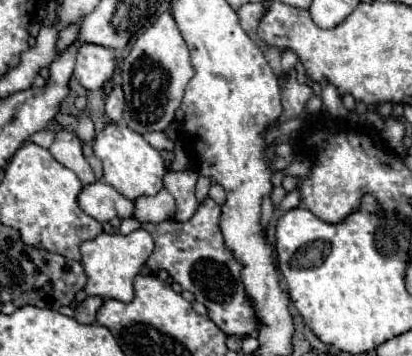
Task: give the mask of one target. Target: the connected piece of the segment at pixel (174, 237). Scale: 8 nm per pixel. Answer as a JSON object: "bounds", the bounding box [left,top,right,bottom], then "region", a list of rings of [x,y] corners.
{"bounds":[141,197,259,335],"region":[[[205,197],[197,213],[185,223],[169,219],[157,225],[145,223],[141,227],[147,229],[155,239],[155,249],[145,263],[147,271],[151,273],[167,271],[175,283],[179,283],[185,291],[193,293],[195,299],[209,309],[211,321],[223,333],[251,335],[257,329],[259,319],[245,291],[245,285],[241,281],[243,265],[225,247],[225,241],[219,229],[219,205],[211,197]]]}

